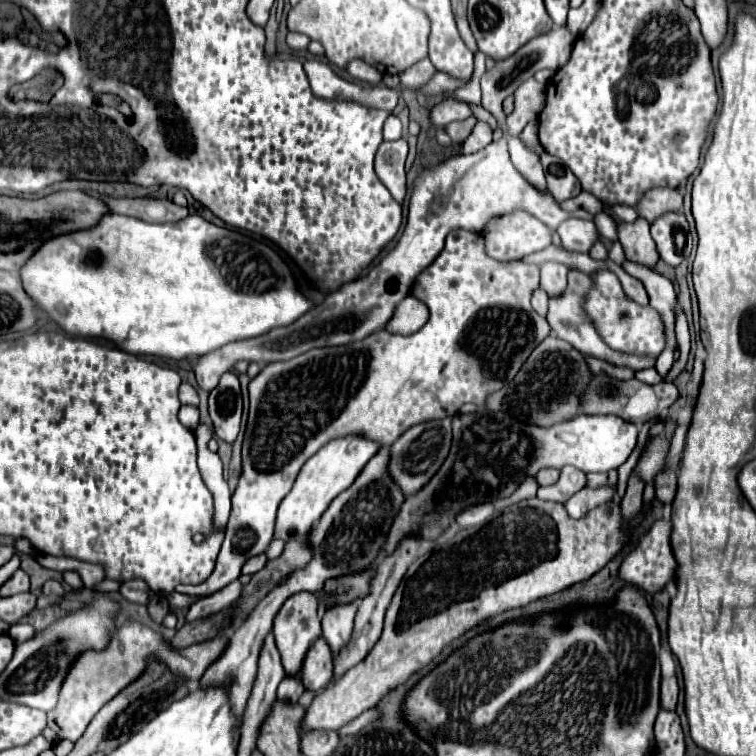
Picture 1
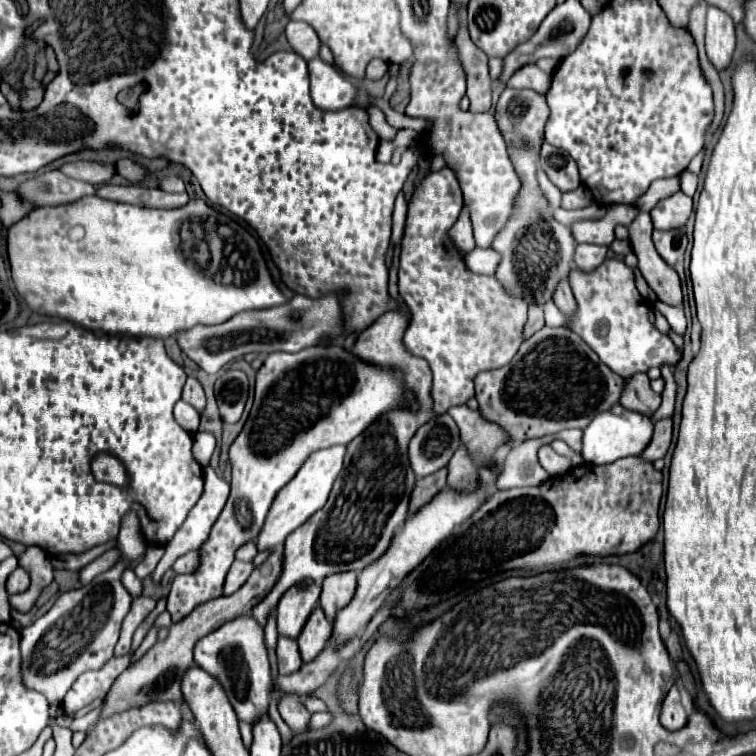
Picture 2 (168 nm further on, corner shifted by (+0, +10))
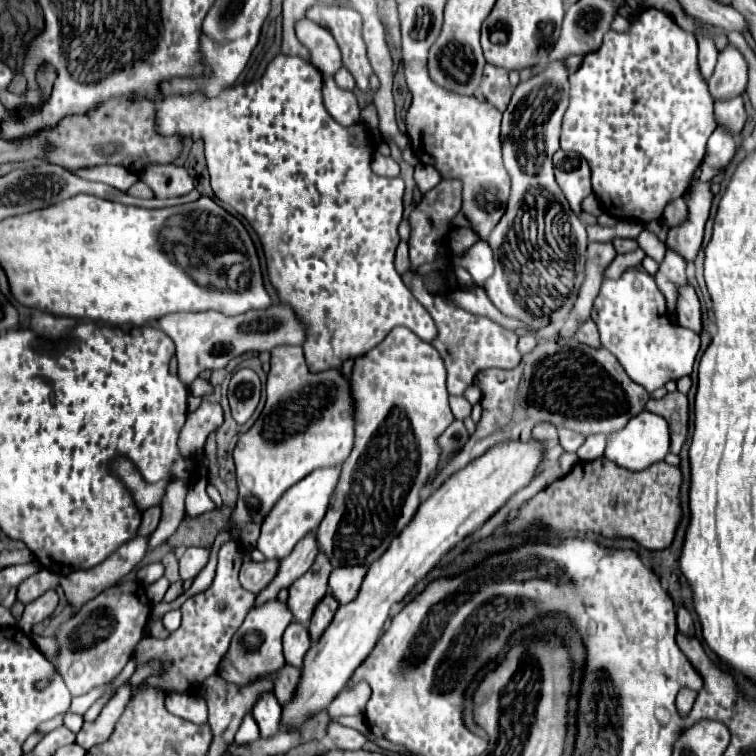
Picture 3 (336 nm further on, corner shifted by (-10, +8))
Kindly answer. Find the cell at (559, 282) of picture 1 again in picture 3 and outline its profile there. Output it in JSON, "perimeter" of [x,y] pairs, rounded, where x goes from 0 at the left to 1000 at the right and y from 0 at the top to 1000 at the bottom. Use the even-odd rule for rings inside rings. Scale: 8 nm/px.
{"perimeter":[[[782,421],[771,423],[761,439],[761,447],[776,458],[784,458],[784,460],[792,460],[792,439],[790,439],[790,431]]]}

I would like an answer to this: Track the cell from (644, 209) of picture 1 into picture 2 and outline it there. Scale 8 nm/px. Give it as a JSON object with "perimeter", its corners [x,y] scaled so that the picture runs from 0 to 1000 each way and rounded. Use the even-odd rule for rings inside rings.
{"perimeter":[[[896,254],[880,265],[874,265],[864,278],[861,288],[869,304],[903,302],[917,280],[917,262],[903,254]]]}

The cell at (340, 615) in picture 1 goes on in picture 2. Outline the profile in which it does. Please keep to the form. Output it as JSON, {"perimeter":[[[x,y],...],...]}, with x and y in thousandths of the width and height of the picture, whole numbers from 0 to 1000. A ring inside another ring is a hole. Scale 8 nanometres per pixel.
{"perimeter":[[[451,757],[446,762],[435,762],[427,767],[427,783],[425,783],[425,804],[430,807],[433,817],[440,820],[443,810],[456,804],[472,775],[472,759],[470,757]]]}

